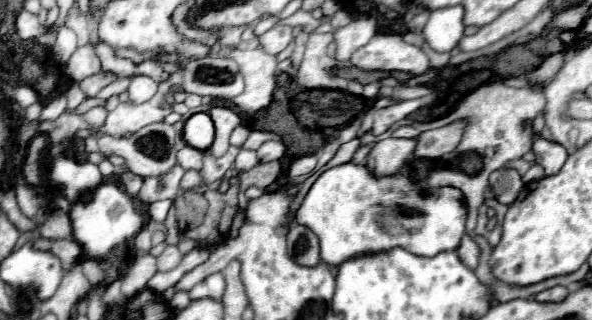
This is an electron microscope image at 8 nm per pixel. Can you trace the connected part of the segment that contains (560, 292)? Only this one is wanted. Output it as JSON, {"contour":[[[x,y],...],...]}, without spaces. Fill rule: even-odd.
{"contour":[[[555,286],[555,288],[549,288],[549,290],[543,290],[535,296],[537,302],[563,302],[567,298],[569,290],[565,286]]]}

